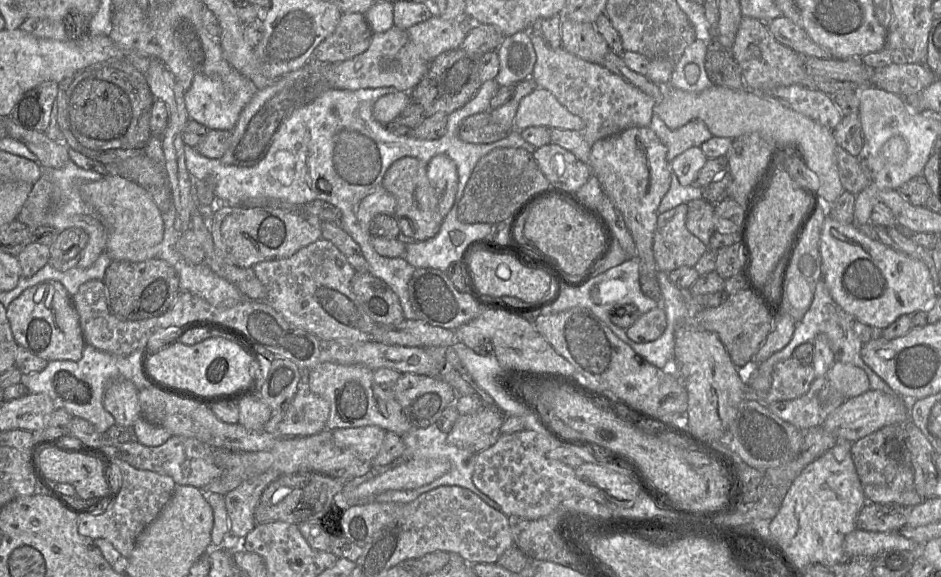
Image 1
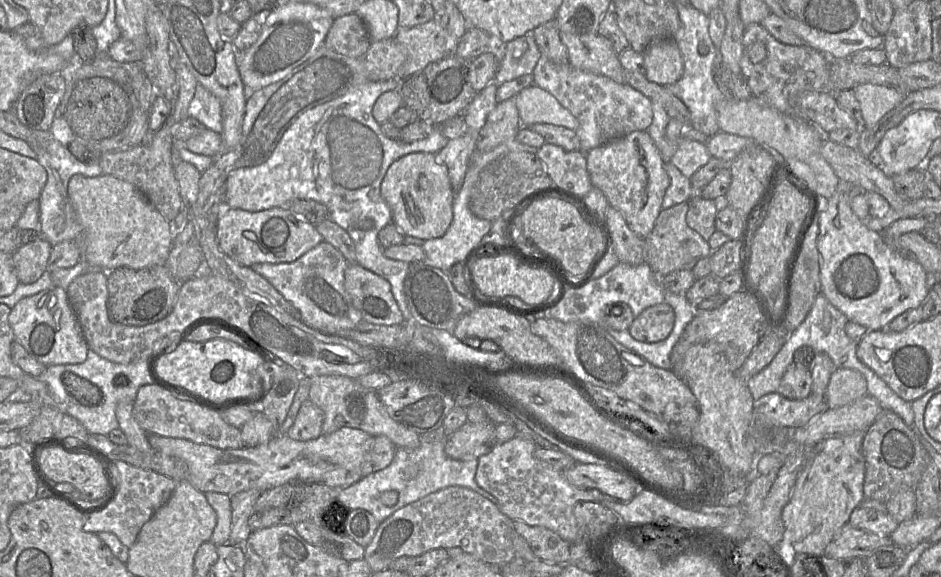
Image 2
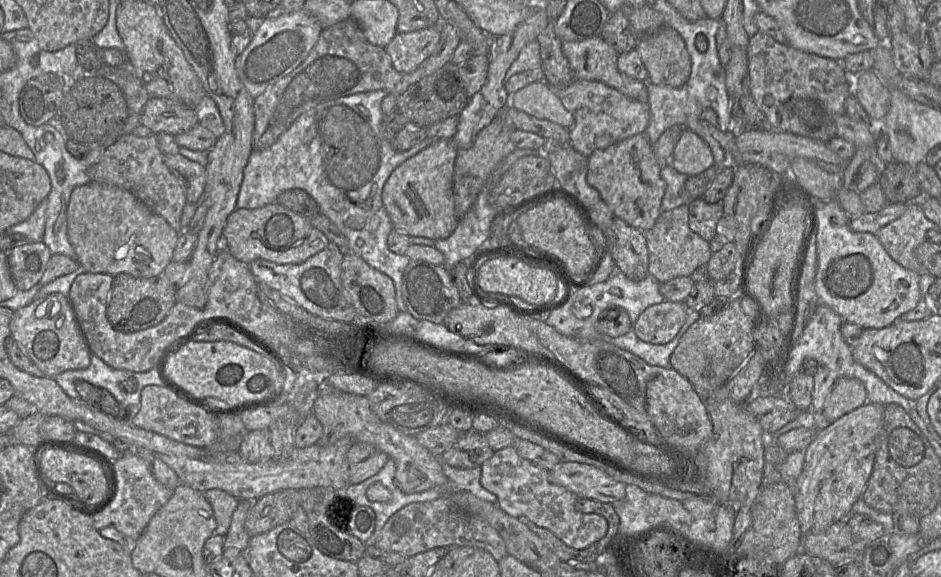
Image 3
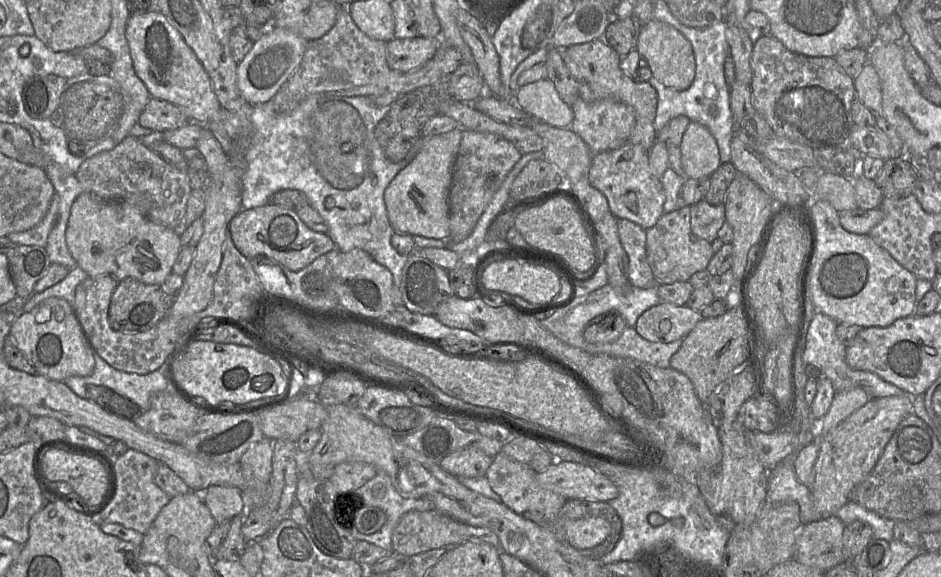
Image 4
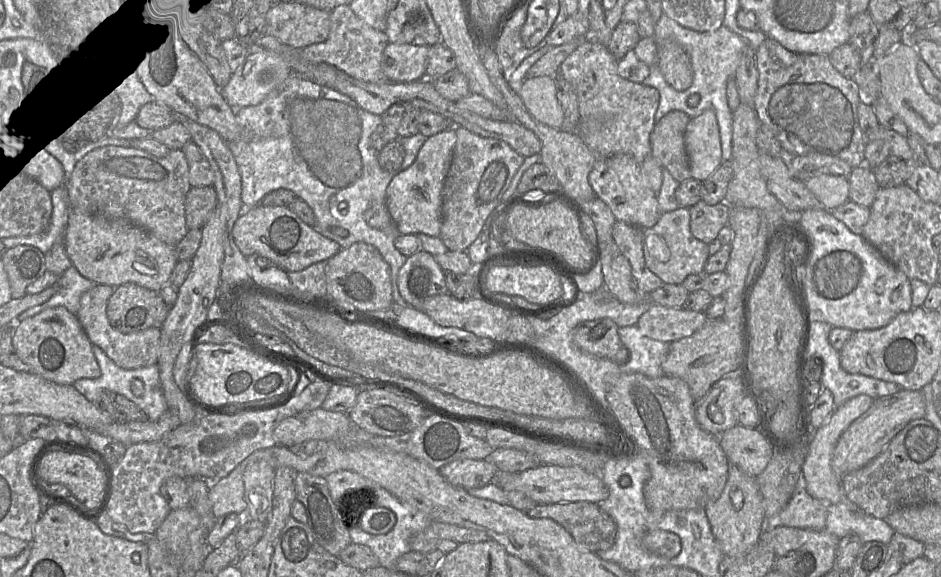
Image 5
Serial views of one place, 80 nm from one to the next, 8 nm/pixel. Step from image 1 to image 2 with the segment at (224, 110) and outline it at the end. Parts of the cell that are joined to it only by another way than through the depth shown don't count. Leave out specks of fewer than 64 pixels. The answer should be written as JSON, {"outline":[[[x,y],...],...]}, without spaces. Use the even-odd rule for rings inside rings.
{"outline":[[[200,84],[197,85],[189,104],[188,116],[197,119],[214,132],[221,134],[223,131],[221,103],[215,95]]]}

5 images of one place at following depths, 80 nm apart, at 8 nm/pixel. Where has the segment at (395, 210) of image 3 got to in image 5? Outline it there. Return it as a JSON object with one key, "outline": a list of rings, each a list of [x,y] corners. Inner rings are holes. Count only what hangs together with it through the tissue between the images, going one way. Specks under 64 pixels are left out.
{"outline":[[[454,127],[428,137],[415,161],[396,174],[386,189],[386,207],[400,234],[438,236],[441,226],[442,191],[456,144]]]}

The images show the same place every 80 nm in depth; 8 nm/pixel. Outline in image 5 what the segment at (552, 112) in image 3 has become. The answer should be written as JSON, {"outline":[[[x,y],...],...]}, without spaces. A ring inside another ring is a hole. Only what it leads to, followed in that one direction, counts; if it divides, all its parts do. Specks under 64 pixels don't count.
{"outline":[[[553,76],[526,78],[519,92],[527,111],[539,122],[556,129],[564,123]]]}

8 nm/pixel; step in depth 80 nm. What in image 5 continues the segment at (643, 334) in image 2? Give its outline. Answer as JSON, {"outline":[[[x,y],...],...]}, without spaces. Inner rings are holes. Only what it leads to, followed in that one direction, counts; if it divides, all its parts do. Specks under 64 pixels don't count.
{"outline":[[[652,304],[638,319],[636,326],[653,340],[672,343],[691,336],[706,322],[707,318],[703,312]]]}

